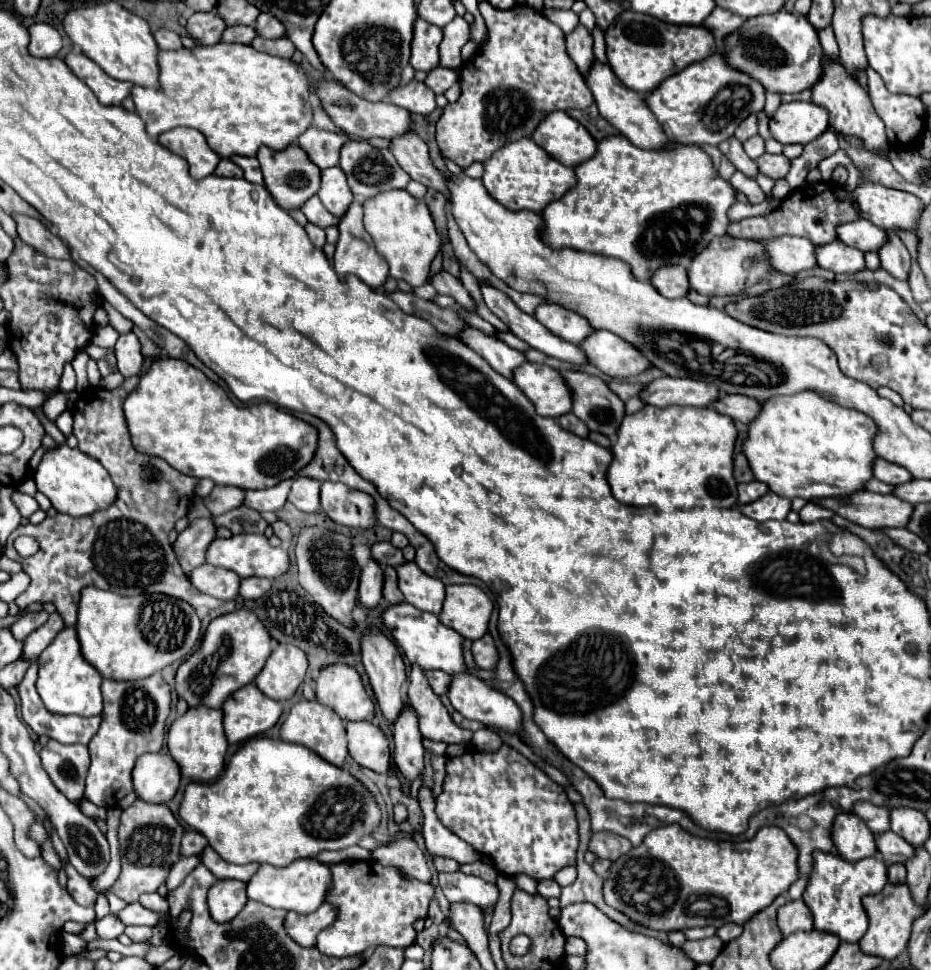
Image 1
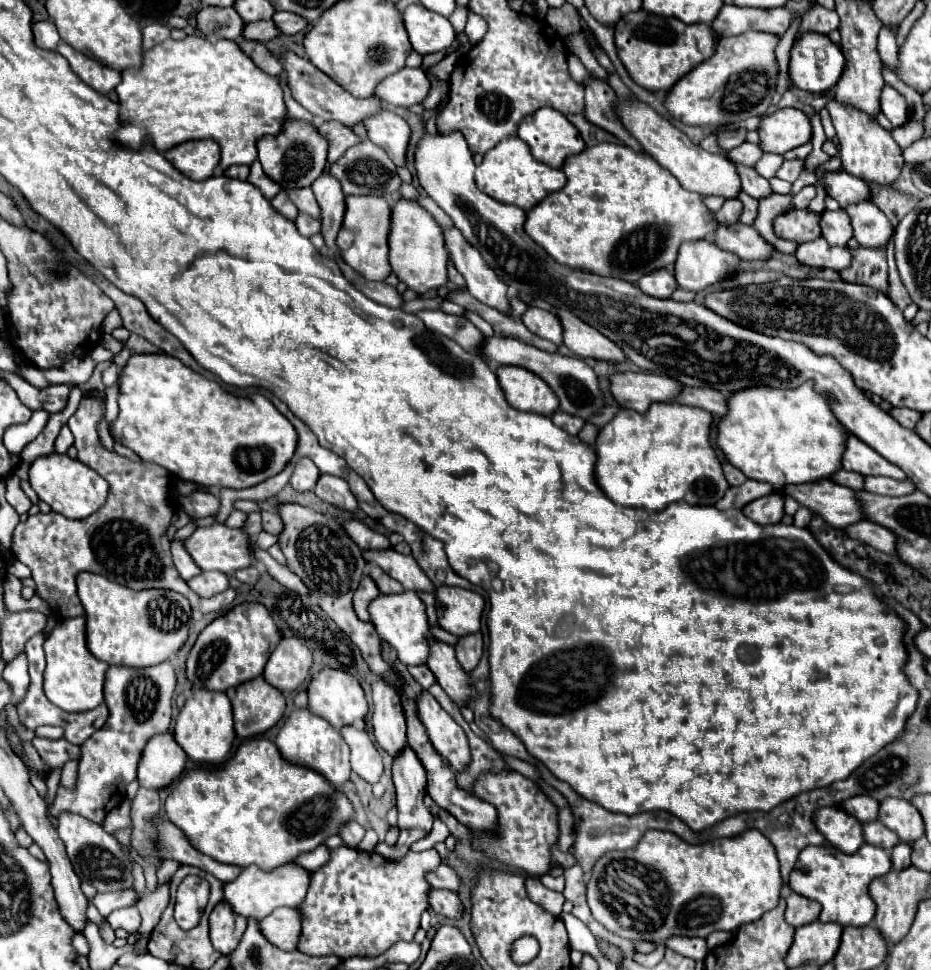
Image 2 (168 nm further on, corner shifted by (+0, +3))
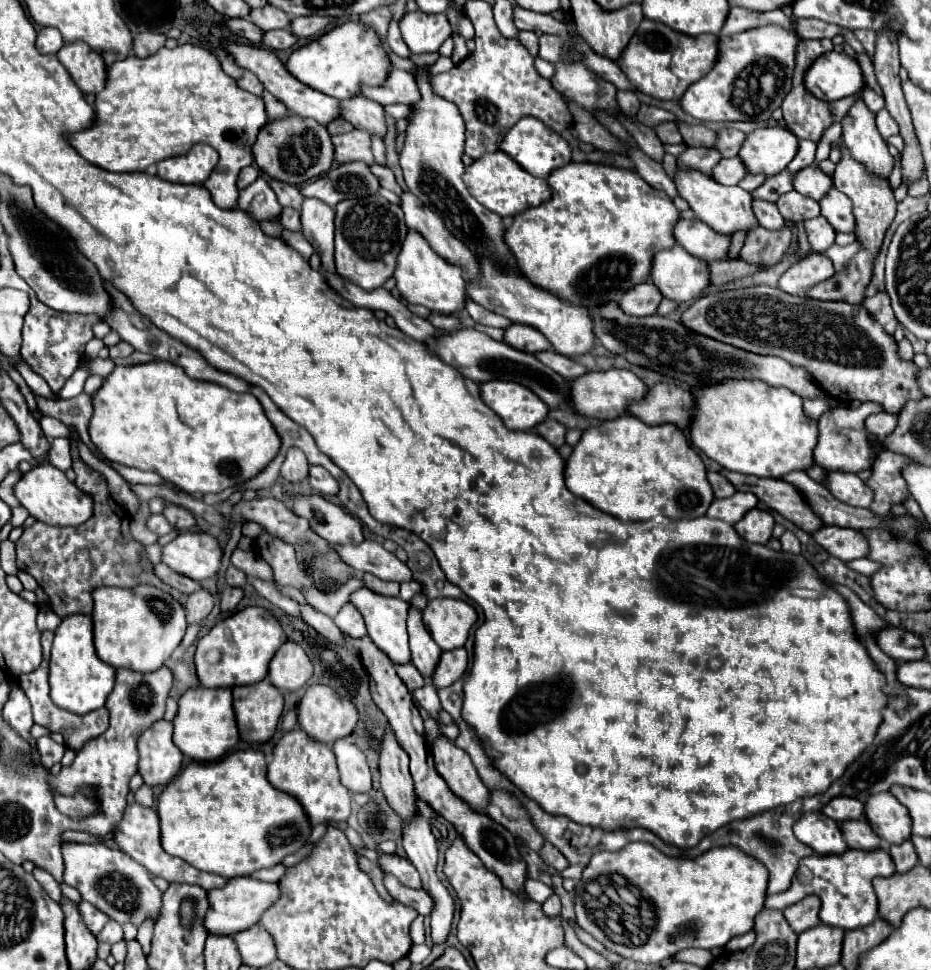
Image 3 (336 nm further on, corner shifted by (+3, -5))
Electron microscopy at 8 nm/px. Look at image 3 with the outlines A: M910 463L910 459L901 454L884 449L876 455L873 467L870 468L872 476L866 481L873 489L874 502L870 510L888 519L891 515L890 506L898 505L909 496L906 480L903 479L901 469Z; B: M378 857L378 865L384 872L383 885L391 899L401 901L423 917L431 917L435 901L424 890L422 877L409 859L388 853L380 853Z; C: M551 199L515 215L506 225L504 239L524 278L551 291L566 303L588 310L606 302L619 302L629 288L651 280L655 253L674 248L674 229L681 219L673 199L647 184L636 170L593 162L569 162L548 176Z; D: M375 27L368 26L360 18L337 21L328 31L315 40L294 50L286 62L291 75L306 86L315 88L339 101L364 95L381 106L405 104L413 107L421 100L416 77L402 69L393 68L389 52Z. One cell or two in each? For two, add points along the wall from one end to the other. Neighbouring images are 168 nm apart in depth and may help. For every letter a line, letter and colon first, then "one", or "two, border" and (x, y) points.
A: one
B: two, border (384, 873), (388, 872), (394, 875), (408, 887), (423, 889)
C: one
D: two, border (392, 67), (389, 75), (380, 84), (365, 84), (361, 88), (362, 94)

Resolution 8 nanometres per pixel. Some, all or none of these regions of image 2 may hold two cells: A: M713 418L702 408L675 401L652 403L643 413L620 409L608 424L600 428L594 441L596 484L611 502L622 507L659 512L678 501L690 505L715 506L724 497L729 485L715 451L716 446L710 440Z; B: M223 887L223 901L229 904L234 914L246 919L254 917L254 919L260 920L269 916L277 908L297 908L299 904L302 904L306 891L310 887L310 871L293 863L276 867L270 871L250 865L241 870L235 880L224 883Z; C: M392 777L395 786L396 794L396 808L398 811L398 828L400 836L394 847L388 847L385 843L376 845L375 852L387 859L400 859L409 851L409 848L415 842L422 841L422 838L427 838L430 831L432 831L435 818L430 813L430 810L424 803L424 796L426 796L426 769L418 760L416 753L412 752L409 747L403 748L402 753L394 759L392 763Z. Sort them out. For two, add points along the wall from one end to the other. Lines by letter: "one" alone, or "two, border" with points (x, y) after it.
A: one
B: one
C: one

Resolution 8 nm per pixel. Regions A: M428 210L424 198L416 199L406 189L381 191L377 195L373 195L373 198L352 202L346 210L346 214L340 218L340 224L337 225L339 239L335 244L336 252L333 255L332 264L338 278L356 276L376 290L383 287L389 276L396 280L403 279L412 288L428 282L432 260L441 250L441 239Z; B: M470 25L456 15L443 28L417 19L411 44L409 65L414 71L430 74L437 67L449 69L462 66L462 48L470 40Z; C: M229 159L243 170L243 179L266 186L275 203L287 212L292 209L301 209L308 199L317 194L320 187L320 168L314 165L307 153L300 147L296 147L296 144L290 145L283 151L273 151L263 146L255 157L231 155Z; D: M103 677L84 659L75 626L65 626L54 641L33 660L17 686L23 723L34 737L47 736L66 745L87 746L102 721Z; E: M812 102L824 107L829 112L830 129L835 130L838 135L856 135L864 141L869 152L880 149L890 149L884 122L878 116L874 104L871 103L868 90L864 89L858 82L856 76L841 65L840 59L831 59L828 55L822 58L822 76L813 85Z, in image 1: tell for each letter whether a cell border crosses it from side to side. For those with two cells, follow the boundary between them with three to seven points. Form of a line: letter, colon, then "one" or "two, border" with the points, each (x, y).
A: two, border (361, 201), (363, 226), (369, 234), (375, 250), (387, 263), (389, 275)
B: two, border (442, 28), (442, 37), (438, 45), (440, 65)
C: two, border (255, 157), (259, 164), (263, 183)
D: two, border (37, 660), (34, 685), (47, 710), (79, 716), (100, 715)
E: one

